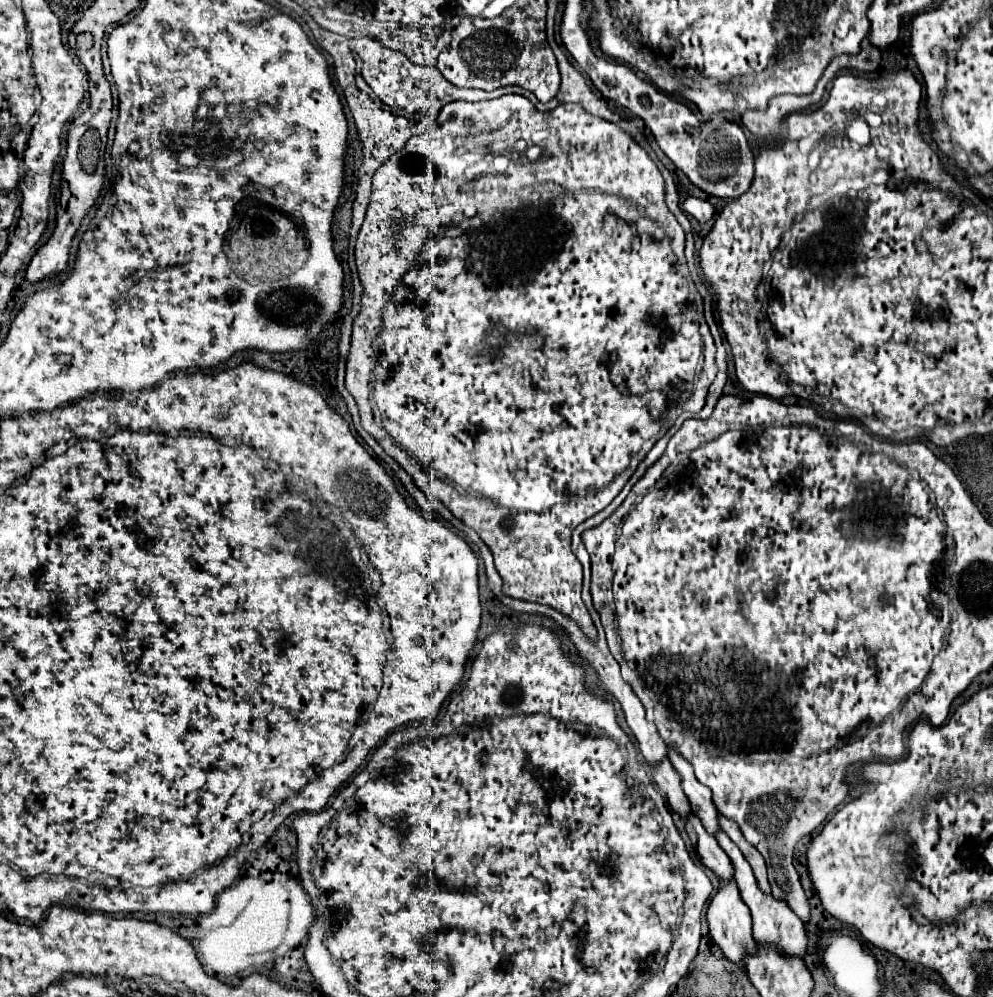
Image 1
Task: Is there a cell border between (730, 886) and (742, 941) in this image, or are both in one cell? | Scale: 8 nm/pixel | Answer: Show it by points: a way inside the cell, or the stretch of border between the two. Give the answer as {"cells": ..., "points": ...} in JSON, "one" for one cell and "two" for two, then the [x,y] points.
{"cells":"one","points":[[732,914]]}

